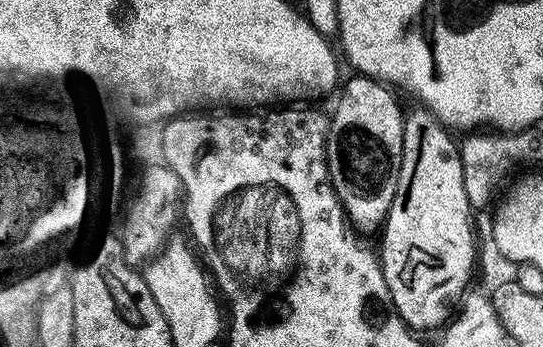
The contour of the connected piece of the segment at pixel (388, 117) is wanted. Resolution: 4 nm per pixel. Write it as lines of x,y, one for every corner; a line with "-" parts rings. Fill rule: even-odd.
355,74
353,78
341,84
334,115
332,111
329,116
326,164
330,169
330,184
342,202
347,220
359,232
377,232
396,197
404,141
404,107
398,104
394,96
397,94
387,84
367,75

